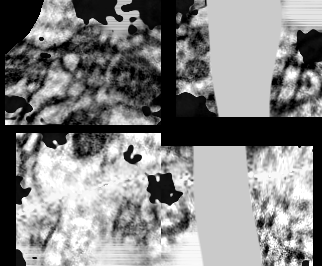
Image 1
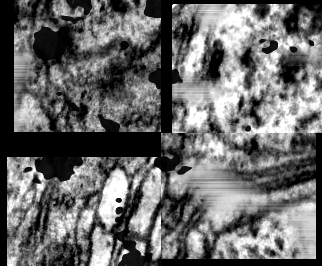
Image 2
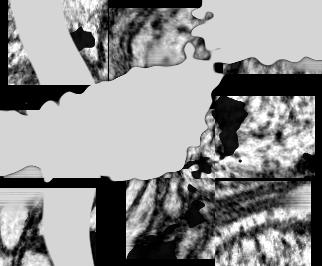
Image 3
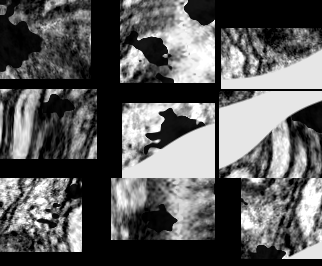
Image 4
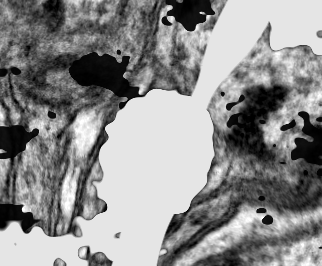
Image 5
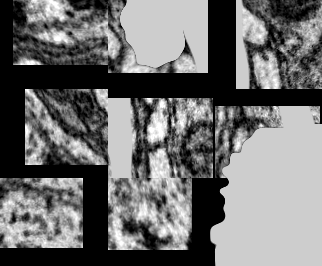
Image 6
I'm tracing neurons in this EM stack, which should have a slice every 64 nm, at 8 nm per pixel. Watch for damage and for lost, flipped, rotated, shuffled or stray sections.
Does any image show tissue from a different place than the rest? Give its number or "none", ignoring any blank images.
1

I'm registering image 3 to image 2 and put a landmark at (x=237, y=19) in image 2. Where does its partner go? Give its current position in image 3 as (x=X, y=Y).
(x=178, y=52)

